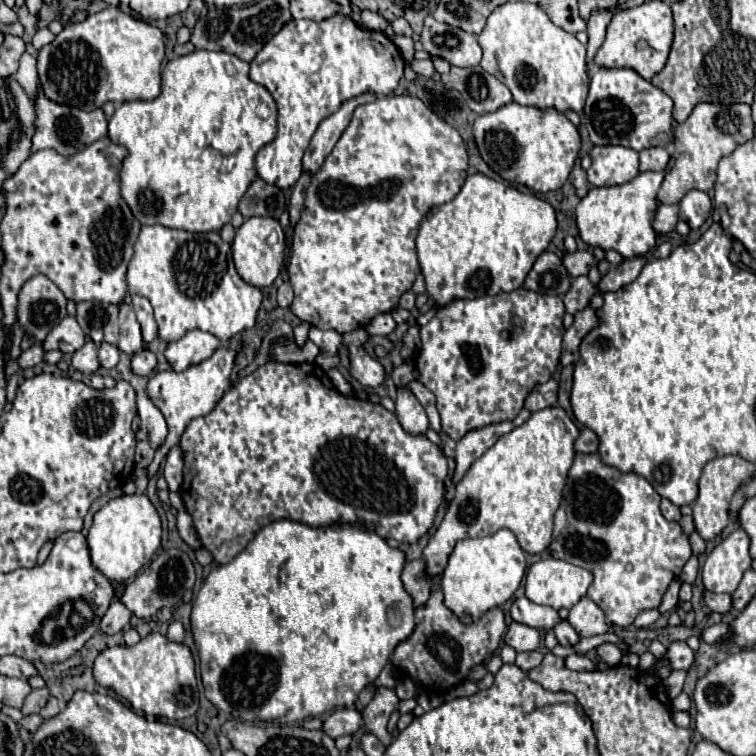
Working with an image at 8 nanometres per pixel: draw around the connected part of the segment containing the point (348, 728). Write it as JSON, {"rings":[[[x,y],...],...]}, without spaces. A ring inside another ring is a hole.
{"rings":[[[342,708],[342,710],[332,712],[324,720],[324,728],[322,730],[328,732],[328,736],[338,738],[338,736],[344,736],[344,734],[354,734],[362,724],[364,724],[364,720],[362,720],[362,714],[358,710]]]}

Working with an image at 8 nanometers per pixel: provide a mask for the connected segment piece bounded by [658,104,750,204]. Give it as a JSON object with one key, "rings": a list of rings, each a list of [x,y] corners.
{"rings":[[[698,104],[682,124],[676,124],[674,164],[666,172],[664,182],[658,190],[658,200],[662,204],[678,204],[682,196],[694,188],[704,192],[714,188],[720,158],[732,154],[736,146],[748,142],[748,108],[748,104],[732,104],[730,108],[716,104]]]}

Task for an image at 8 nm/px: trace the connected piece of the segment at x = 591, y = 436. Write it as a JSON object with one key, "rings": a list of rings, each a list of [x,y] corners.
{"rings":[[[582,428],[580,430],[580,436],[574,442],[574,450],[576,452],[582,452],[582,454],[596,452],[598,450],[598,438],[596,438],[596,434],[590,428]]]}

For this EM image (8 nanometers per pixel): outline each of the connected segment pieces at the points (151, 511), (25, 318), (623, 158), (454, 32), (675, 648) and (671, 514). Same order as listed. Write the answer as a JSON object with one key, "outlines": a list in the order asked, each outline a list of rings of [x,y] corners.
{"outlines":[[[[136,492],[132,496],[114,498],[94,514],[94,522],[88,532],[92,566],[102,572],[110,582],[130,580],[154,556],[160,546],[160,536],[160,516],[146,494]]],[[[32,276],[18,294],[20,326],[42,342],[66,316],[66,296],[46,276]]],[[[594,146],[590,158],[592,166],[586,174],[592,186],[616,186],[640,174],[638,152],[626,146]]],[[[432,16],[424,20],[420,42],[430,56],[440,56],[452,66],[476,66],[482,58],[482,50],[474,34],[468,34],[460,28],[452,28],[448,24],[440,24]]],[[[670,642],[662,660],[666,660],[672,670],[688,670],[694,660],[694,652],[686,642]]],[[[662,500],[662,504],[660,504],[660,510],[662,510],[662,516],[666,518],[666,520],[680,520],[680,508],[676,506],[676,504],[672,504],[670,500]]]]}

